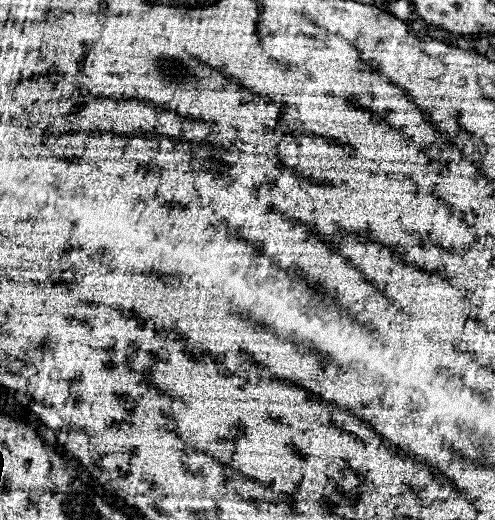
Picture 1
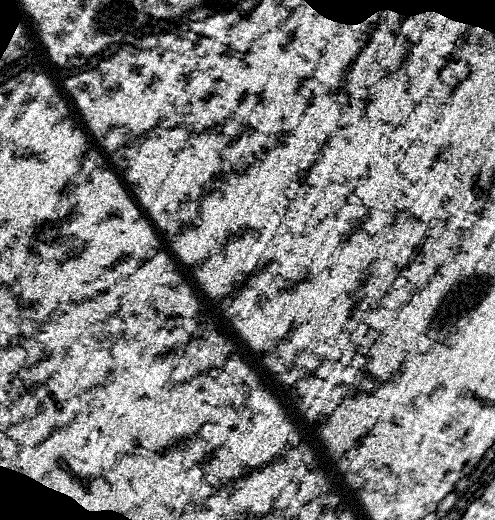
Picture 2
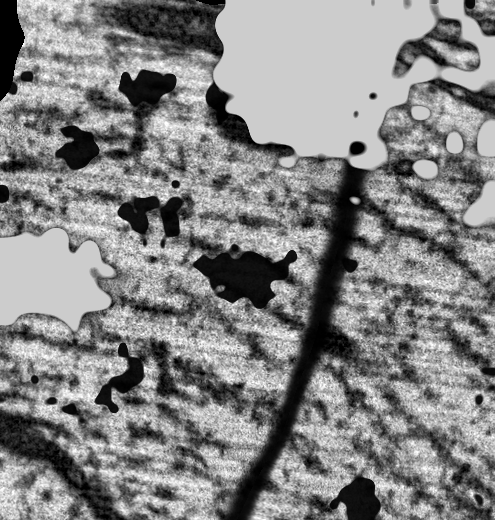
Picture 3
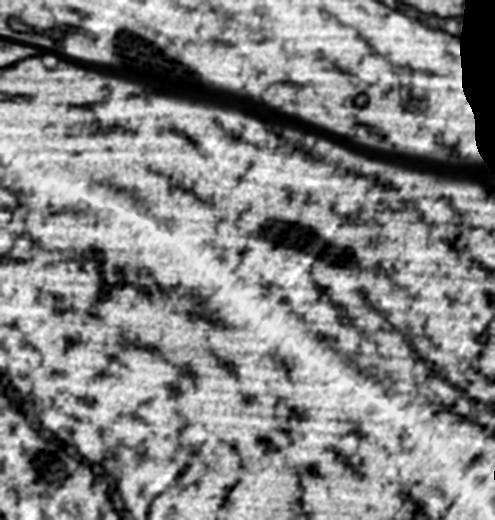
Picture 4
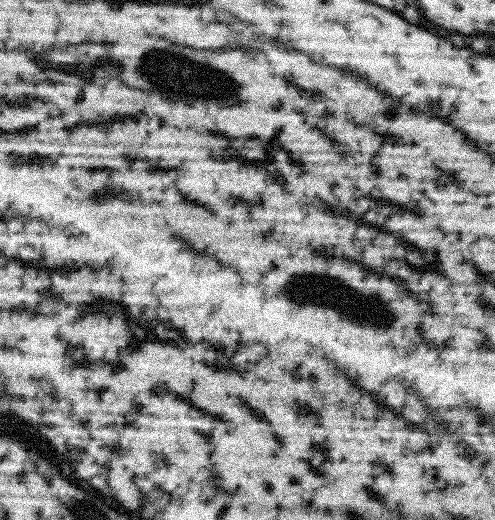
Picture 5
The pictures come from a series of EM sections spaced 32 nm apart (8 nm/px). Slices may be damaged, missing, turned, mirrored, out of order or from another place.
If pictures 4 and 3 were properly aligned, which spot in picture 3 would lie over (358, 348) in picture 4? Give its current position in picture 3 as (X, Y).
(390, 453)

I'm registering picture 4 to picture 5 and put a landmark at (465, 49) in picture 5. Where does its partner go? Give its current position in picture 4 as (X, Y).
(440, 32)

